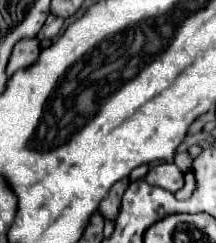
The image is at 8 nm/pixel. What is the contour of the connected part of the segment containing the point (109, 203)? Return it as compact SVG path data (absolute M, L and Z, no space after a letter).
M124 178L124 180L120 180L120 182L116 182L112 188L110 188L110 192L108 192L108 196L102 200L102 204L100 204L100 212L102 212L102 216L104 218L116 218L116 214L118 214L118 208L120 208L120 200L122 200L122 194L126 192L126 188L130 186L130 178Z

